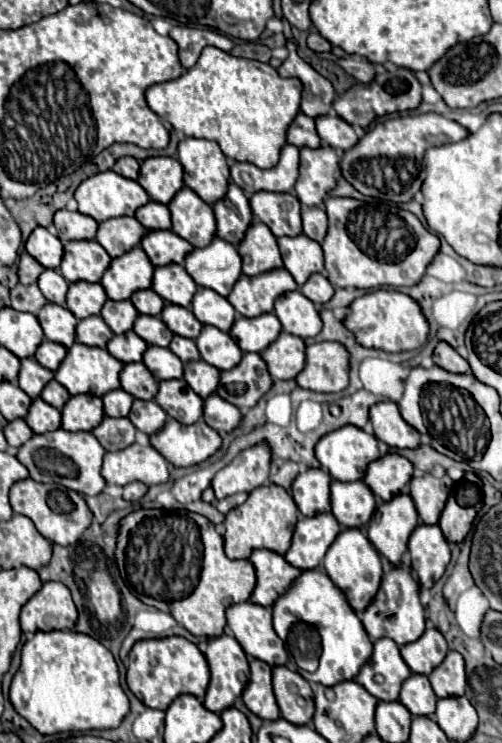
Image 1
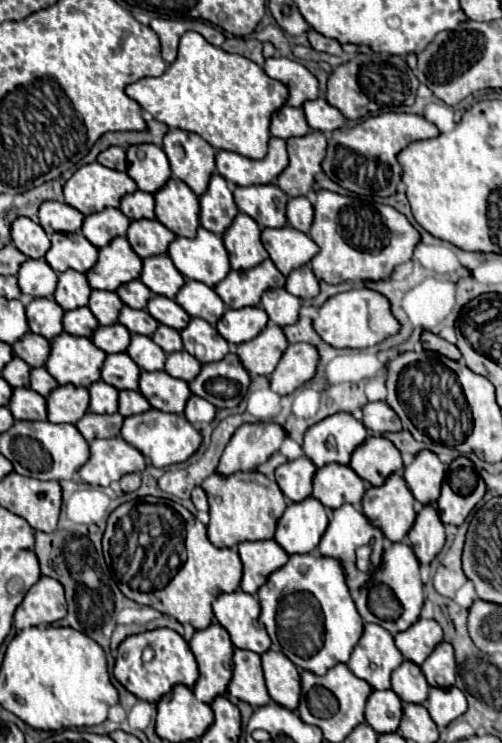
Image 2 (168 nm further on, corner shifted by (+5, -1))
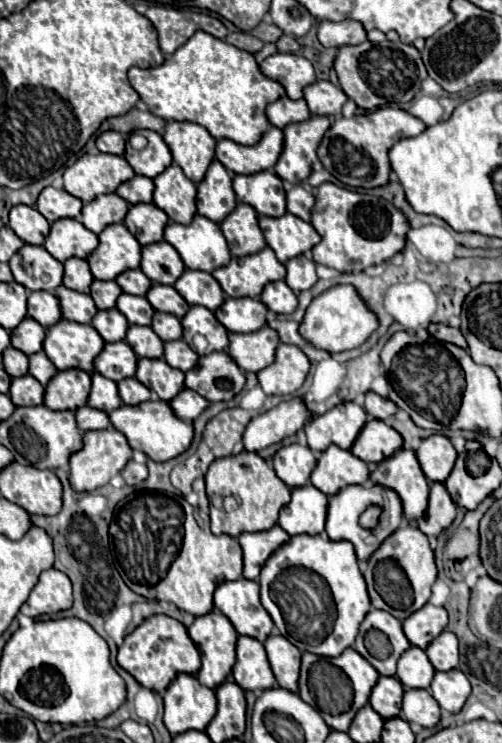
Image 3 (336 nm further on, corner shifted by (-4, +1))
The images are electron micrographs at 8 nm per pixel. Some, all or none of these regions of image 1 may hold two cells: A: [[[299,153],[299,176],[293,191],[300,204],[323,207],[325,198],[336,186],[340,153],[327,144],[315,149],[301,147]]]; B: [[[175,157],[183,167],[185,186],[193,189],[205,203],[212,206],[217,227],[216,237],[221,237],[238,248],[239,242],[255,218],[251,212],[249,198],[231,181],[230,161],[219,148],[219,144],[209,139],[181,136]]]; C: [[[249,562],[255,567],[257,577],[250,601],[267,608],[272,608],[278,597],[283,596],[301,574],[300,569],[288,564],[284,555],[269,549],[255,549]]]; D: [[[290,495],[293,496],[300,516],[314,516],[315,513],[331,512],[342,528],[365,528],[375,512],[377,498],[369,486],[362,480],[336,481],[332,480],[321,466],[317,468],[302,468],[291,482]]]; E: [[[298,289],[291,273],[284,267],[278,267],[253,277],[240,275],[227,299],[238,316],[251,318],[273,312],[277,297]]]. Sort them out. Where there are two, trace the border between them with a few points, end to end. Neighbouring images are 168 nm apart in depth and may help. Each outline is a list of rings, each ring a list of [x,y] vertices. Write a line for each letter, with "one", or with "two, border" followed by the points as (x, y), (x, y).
A: one
B: two, border (231, 181), (226, 186), (222, 197), (212, 206)
C: one
D: two, border (332, 480), (329, 486), (331, 511)
E: one

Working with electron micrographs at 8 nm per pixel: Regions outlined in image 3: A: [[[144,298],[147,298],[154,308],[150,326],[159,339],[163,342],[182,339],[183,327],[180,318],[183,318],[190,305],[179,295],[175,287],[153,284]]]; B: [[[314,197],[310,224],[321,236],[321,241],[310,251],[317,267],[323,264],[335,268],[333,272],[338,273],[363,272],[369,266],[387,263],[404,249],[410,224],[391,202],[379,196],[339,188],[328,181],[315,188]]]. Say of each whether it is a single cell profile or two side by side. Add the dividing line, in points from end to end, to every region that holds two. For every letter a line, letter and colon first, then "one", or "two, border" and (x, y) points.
A: two, border (154, 311), (167, 311), (179, 319)
B: one

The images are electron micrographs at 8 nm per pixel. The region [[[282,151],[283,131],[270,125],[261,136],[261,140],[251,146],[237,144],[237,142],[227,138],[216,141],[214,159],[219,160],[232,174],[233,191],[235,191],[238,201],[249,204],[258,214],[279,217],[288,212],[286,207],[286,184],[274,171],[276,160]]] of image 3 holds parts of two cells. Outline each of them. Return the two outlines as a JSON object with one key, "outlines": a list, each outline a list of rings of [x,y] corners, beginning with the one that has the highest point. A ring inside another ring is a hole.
{"outlines":[[[[270,125],[257,144],[245,146],[222,138],[216,141],[215,157],[232,175],[250,175],[274,170],[283,151],[283,131]]],[[[274,170],[250,175],[232,175],[236,199],[249,204],[258,214],[279,217],[287,211],[286,184]]]]}

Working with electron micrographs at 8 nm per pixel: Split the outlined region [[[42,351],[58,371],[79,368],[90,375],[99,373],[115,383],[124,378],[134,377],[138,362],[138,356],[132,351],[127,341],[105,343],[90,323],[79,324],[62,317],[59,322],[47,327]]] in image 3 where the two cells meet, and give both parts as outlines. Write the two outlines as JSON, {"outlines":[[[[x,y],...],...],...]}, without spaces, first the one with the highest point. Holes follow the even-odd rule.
{"outlines":[[[[61,317],[59,322],[47,327],[43,339],[43,349],[47,358],[51,360],[58,371],[68,368],[79,368],[92,375],[94,373],[93,360],[101,353],[105,341],[95,331],[91,324],[79,324]]],[[[127,341],[106,342],[101,353],[93,360],[94,373],[116,383],[134,377],[137,362],[138,356]]]]}

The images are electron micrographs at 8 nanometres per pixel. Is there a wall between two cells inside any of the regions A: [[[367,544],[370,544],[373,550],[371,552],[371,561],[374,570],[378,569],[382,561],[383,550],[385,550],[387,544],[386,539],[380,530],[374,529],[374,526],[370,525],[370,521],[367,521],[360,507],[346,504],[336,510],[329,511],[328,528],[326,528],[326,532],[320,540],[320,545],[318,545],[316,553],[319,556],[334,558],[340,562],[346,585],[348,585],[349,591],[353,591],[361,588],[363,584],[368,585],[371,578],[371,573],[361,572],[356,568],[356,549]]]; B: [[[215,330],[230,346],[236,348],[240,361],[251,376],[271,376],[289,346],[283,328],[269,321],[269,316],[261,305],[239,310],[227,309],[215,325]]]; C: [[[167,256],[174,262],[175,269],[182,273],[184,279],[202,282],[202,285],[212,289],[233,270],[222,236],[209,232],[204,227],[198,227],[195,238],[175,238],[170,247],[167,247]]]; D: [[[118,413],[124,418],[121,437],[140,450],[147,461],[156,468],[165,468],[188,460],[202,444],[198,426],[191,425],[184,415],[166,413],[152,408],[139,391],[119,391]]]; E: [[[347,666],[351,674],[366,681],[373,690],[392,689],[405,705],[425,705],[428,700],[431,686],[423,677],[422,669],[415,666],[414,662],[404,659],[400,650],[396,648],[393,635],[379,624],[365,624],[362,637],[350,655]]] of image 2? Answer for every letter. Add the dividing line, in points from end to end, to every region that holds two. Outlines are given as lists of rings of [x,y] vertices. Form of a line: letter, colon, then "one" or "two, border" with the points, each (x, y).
A: one
B: two, border (270, 322), (252, 339), (240, 344), (236, 348)
C: one
D: two, border (152, 408), (143, 413), (136, 413), (124, 418)
E: two, border (404, 659), (390, 674), (391, 688)

